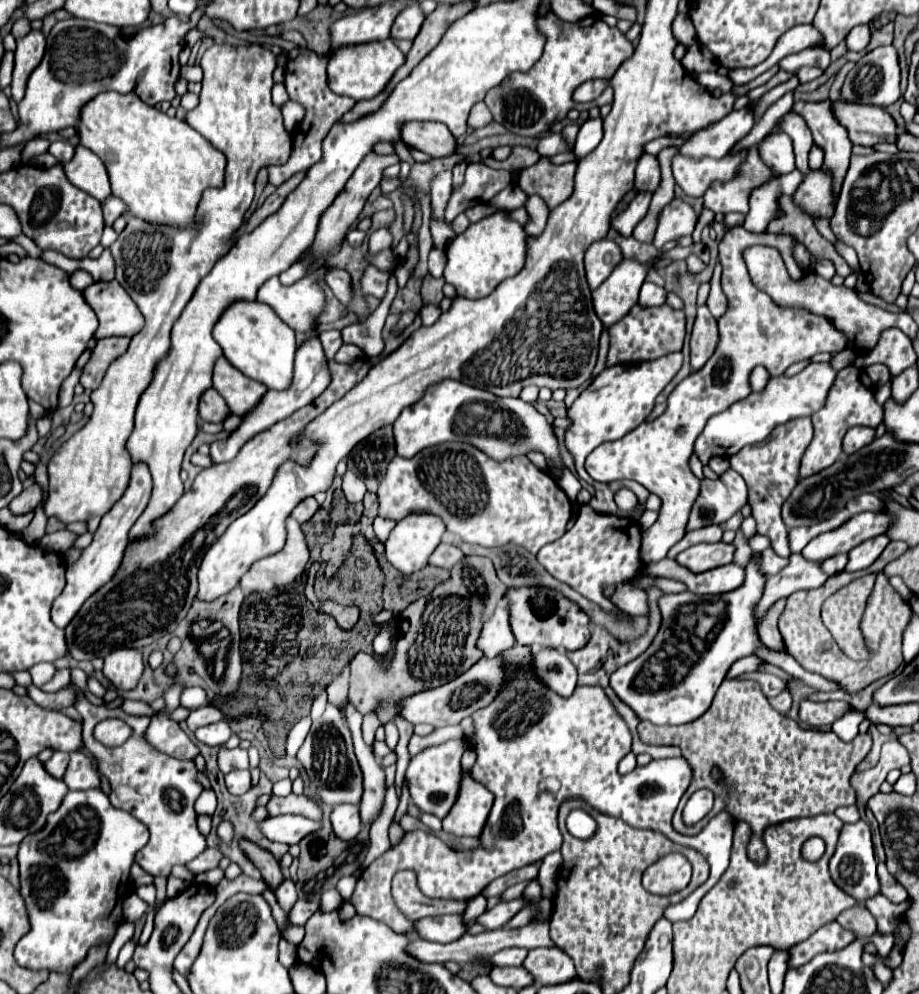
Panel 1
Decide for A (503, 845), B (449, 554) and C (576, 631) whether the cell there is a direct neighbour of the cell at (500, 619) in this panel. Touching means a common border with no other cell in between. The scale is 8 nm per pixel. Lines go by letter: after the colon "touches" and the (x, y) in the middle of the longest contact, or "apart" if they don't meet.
A: touches (505, 651)
B: apart
C: touches (509, 620)

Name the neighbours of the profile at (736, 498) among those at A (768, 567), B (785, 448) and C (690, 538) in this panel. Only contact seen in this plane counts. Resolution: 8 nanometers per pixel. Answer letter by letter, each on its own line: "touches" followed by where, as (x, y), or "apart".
A: apart
B: touches (743, 480)
C: touches (704, 526)

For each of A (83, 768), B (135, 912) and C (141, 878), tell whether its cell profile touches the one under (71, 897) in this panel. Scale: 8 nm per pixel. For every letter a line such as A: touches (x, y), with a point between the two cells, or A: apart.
A: touches (83, 789)
B: touches (122, 907)
C: touches (130, 876)

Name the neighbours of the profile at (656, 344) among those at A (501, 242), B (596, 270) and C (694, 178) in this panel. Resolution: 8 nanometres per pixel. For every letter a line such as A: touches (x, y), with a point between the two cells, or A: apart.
A: apart
B: apart
C: apart

